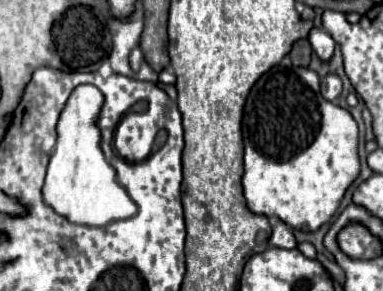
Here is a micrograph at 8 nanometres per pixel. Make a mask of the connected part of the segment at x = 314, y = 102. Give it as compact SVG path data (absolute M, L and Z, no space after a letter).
M273 66L255 82L245 104L243 141L243 194L247 198L249 210L263 216L277 216L291 228L305 232L313 232L331 220L341 204L345 190L361 170L357 154L357 122L349 110L321 96L319 76L309 68Z

